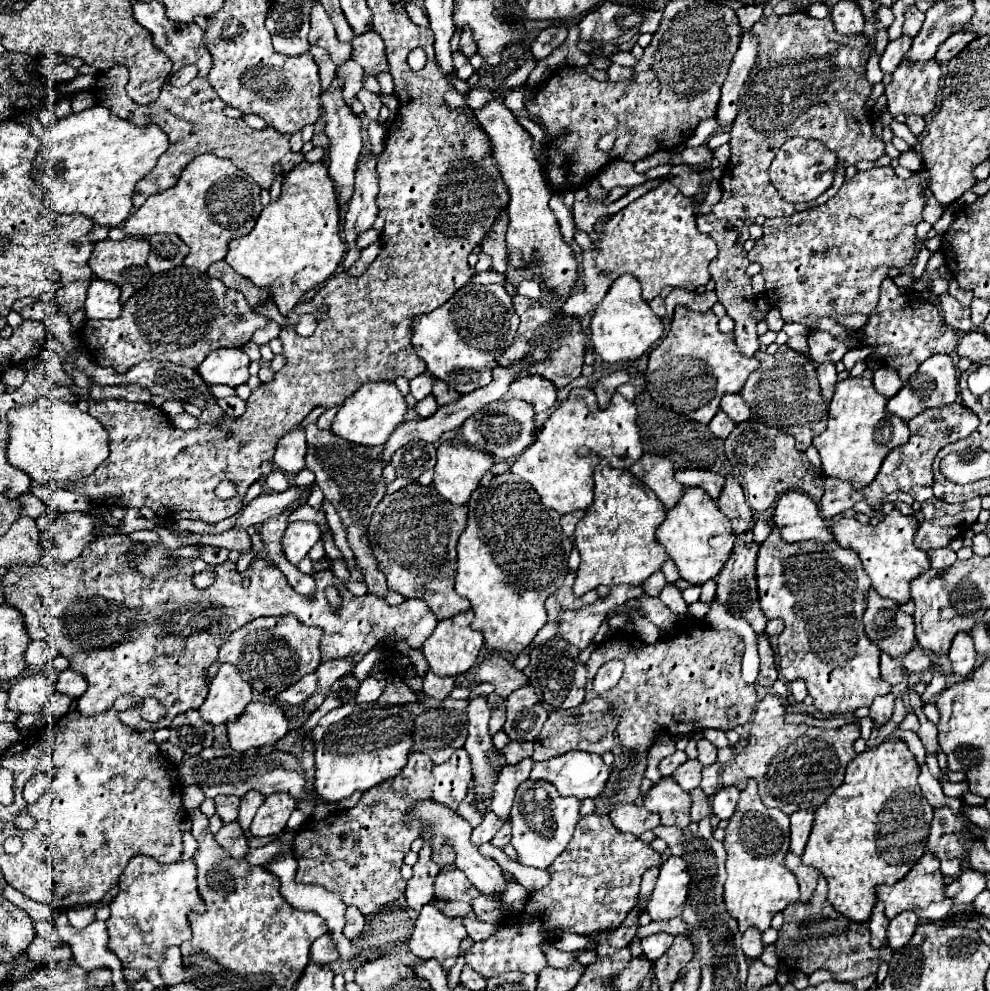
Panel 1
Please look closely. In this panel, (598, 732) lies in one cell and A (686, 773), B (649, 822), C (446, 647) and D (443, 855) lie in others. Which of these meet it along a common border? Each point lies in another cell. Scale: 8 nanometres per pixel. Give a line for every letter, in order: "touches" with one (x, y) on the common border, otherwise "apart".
A: apart
B: apart
C: apart
D: apart

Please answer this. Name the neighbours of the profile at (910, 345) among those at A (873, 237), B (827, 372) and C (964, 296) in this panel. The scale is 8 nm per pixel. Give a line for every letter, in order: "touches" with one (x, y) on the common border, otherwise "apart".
A: touches (878, 295)
B: apart
C: apart

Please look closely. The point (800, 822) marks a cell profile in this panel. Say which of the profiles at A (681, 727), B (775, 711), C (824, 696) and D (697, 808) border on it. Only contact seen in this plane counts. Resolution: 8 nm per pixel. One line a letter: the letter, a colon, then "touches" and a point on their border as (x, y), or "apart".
A: apart
B: touches (802, 808)
C: apart
D: apart

